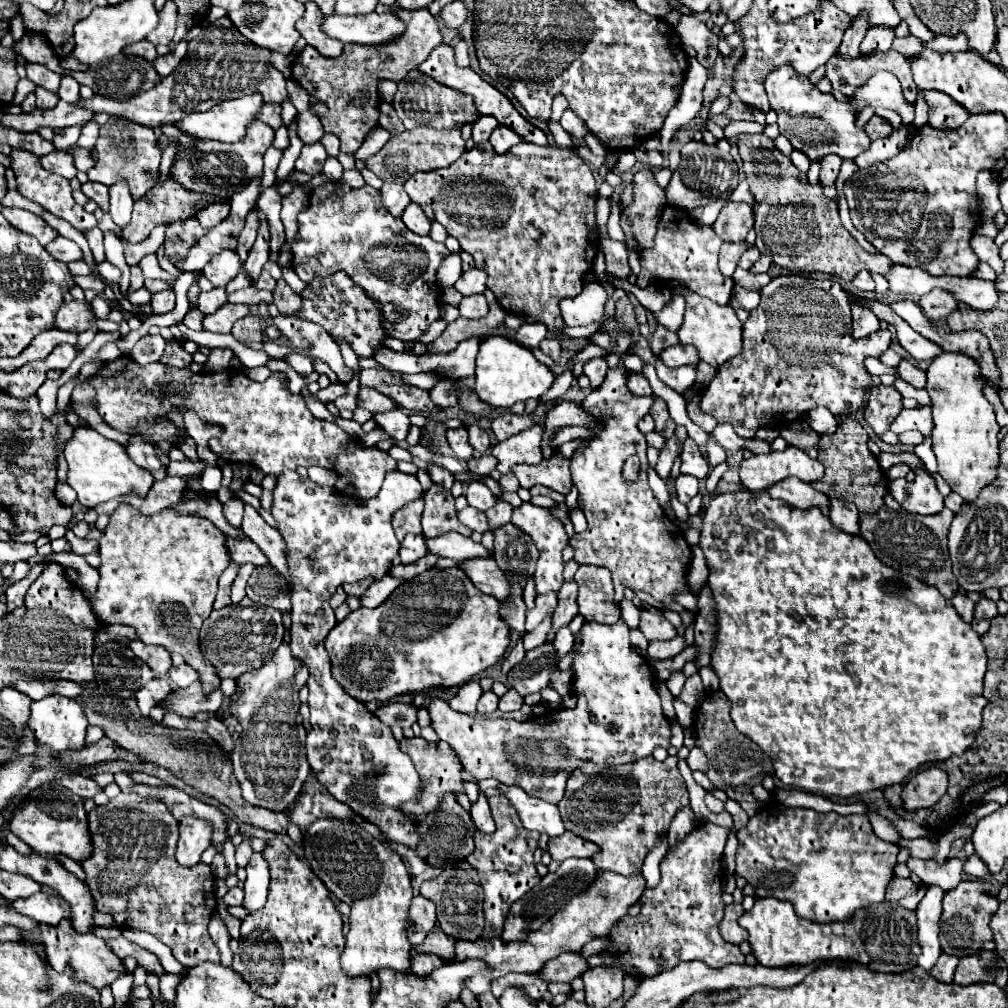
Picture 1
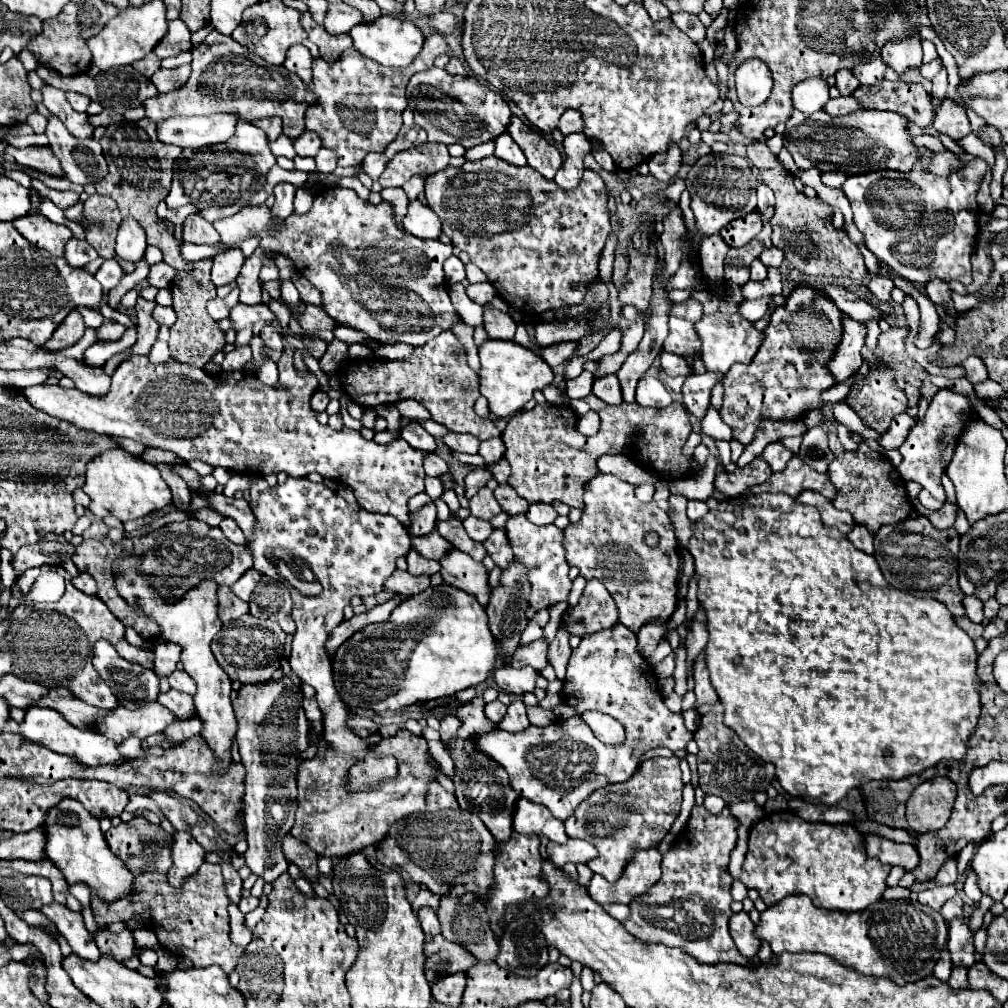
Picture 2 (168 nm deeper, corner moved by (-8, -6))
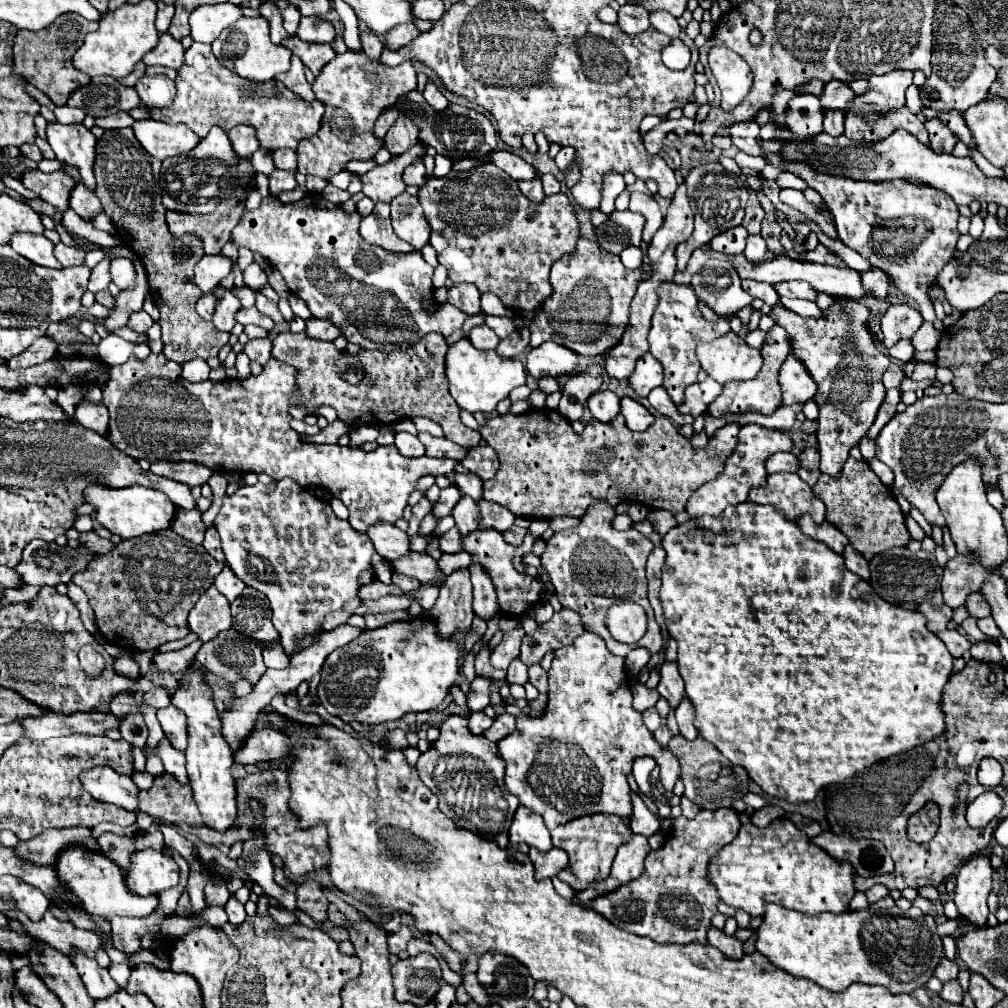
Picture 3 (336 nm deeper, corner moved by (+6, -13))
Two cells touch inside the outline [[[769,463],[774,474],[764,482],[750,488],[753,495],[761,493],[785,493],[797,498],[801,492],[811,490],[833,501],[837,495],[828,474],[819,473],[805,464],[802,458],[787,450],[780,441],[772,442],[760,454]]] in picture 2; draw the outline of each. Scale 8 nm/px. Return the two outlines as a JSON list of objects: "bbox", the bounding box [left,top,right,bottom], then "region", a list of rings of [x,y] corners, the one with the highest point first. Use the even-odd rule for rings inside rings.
[{"bbox":[760,441,795,473],"region":[[[780,441],[772,442],[772,444],[767,445],[765,451],[760,454],[760,458],[763,458],[769,463],[769,467],[771,467],[773,473],[783,472],[786,468],[786,464],[788,464],[793,456],[795,456],[795,454],[787,450]]]},{"bbox":[750,456,837,501],"region":[[[793,456],[783,472],[779,471],[764,482],[750,488],[753,495],[761,493],[785,493],[797,498],[801,492],[811,490],[833,501],[837,495],[828,474],[819,473],[805,464],[799,456]]]}]

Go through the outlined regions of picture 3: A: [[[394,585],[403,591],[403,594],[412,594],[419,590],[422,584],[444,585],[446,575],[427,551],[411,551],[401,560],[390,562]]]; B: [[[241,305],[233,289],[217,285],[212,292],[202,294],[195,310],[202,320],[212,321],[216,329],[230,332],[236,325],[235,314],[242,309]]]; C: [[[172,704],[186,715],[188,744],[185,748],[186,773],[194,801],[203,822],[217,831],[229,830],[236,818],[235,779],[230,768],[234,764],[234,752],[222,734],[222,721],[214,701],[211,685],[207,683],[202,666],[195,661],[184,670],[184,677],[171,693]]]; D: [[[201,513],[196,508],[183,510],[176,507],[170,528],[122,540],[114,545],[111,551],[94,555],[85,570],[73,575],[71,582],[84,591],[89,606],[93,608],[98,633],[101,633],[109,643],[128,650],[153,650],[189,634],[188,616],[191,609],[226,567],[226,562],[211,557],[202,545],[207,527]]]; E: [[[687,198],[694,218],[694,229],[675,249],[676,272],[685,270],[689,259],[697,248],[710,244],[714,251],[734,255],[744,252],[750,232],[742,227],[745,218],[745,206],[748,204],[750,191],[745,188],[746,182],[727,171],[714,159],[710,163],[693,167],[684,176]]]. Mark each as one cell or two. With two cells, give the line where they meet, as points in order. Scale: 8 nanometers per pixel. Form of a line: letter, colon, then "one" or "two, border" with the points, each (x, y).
A: two, border (393, 572), (412, 576), (421, 584)
B: two, border (212, 292), (215, 297), (212, 320)
C: one
D: two, border (169, 528), (177, 534), (201, 544)
E: two, border (741, 225), (739, 224), (719, 232), (710, 243)

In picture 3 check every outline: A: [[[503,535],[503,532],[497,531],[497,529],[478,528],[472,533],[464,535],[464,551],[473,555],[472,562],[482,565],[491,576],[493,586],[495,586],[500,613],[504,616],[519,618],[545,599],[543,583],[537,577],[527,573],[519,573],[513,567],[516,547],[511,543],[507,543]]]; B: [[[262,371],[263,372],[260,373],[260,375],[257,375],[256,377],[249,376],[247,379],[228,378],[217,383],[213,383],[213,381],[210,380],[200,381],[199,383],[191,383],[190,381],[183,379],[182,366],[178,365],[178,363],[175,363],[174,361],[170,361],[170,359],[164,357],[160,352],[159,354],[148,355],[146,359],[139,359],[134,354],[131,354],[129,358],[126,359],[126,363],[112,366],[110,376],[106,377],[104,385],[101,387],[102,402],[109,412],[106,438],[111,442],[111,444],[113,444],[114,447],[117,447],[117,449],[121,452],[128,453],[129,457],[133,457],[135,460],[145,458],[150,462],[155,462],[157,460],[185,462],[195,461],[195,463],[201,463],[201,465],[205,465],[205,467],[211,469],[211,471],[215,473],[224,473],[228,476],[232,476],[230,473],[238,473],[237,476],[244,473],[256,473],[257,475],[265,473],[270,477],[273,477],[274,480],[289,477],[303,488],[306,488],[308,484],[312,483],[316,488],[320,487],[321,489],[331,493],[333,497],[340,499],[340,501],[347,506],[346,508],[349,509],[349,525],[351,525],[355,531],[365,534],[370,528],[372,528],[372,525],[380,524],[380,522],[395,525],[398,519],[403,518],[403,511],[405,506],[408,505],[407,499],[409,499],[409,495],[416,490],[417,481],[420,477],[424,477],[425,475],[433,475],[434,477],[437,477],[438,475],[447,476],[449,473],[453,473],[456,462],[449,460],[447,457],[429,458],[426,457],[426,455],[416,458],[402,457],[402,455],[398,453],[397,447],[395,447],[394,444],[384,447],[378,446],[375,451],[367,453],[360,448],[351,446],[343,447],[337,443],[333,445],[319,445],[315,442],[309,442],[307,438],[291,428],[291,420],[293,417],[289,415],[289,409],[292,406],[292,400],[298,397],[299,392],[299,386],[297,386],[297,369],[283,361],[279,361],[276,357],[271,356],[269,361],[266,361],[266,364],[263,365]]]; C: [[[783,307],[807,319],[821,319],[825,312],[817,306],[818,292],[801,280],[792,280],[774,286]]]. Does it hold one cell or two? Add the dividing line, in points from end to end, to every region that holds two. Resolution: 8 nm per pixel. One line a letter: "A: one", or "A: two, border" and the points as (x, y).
A: one
B: one
C: two, border (780, 298), (805, 298), (815, 302)

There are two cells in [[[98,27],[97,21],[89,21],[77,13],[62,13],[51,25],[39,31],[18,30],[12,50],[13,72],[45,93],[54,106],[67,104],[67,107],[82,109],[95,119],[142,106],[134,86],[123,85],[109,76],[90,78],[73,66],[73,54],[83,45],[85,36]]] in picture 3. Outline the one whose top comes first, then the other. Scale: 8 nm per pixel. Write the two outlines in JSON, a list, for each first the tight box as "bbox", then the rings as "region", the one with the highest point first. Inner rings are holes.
[{"bbox":[12,13,98,106],"region":[[[62,13],[51,25],[39,31],[18,30],[12,50],[13,72],[45,93],[54,106],[66,105],[72,91],[91,82],[89,75],[73,66],[72,57],[83,45],[85,36],[98,27],[97,21],[89,21],[77,13]]]},{"bbox":[66,76,142,119],"region":[[[109,76],[91,78],[88,85],[69,94],[66,104],[67,107],[82,109],[95,119],[142,106],[134,86],[123,85],[118,79]]]}]

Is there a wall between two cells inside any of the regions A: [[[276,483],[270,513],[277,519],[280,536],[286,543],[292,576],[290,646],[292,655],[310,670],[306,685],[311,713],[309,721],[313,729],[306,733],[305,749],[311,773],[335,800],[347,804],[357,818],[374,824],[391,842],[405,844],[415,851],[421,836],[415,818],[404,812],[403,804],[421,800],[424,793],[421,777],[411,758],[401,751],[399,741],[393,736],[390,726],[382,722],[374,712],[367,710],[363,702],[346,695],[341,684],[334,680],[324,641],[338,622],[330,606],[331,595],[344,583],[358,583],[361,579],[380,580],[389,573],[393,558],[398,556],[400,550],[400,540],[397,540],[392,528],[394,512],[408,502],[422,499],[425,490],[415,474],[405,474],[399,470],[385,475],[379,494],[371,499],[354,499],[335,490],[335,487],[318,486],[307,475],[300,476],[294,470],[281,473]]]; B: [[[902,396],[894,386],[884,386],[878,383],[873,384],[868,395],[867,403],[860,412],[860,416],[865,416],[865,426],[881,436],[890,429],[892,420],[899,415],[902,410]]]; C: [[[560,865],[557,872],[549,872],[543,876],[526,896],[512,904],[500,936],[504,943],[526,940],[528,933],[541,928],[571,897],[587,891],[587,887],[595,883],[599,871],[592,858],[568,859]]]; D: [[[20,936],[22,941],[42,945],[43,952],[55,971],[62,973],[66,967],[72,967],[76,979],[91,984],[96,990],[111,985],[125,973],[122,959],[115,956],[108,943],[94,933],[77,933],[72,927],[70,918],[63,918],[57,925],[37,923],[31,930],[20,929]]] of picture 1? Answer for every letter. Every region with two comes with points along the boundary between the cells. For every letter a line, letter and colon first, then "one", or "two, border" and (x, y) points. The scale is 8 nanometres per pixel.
A: one
B: one
C: one
D: one

